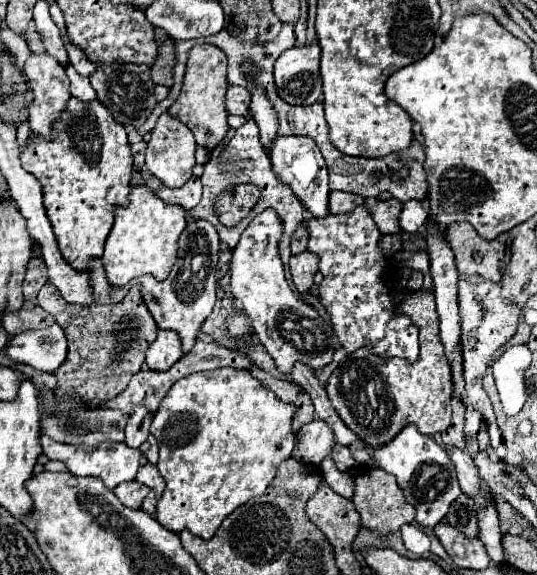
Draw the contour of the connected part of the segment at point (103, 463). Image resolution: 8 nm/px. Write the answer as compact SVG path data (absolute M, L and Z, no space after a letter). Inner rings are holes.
M41 433L41 447L43 447L43 453L49 459L63 461L71 473L101 477L105 487L109 487L109 489L115 489L123 481L133 481L135 475L137 475L139 463L141 463L139 449L131 449L125 443L99 443L95 447L89 447L89 445L67 445L67 443L57 443L51 437L47 437L45 433Z

